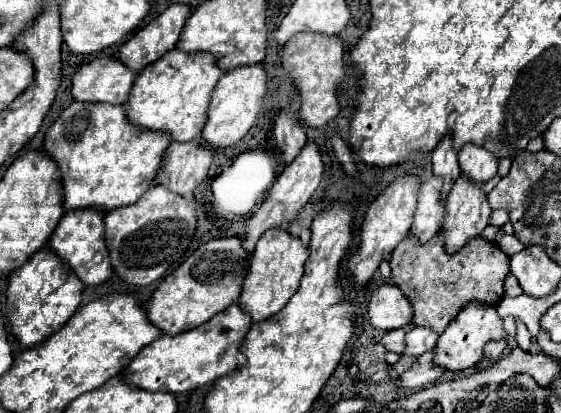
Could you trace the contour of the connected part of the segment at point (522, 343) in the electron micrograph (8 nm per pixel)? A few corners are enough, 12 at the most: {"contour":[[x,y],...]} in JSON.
{"contour":[[517,320],[519,348],[531,348],[531,334],[521,320]]}

